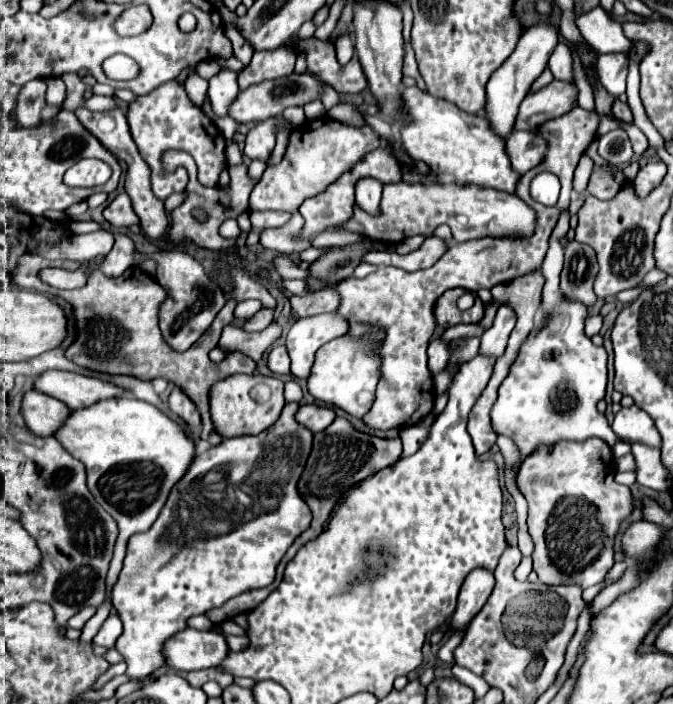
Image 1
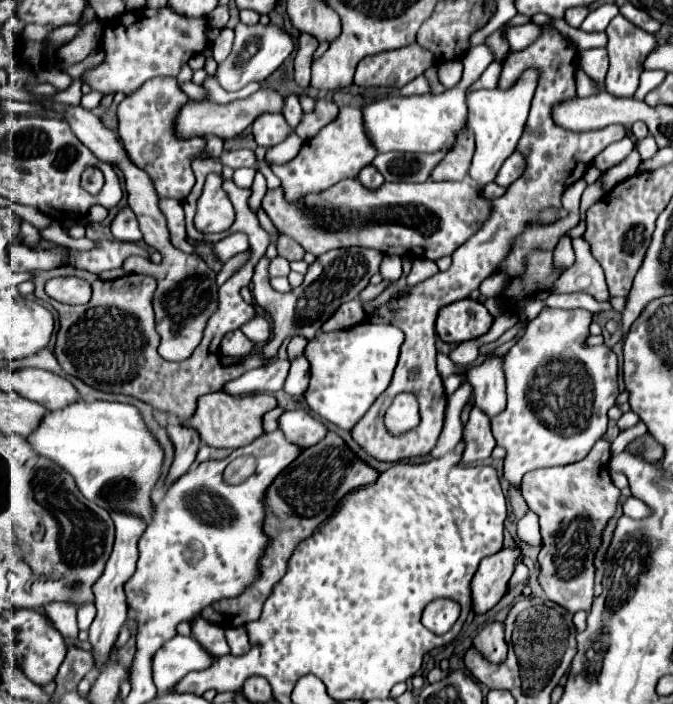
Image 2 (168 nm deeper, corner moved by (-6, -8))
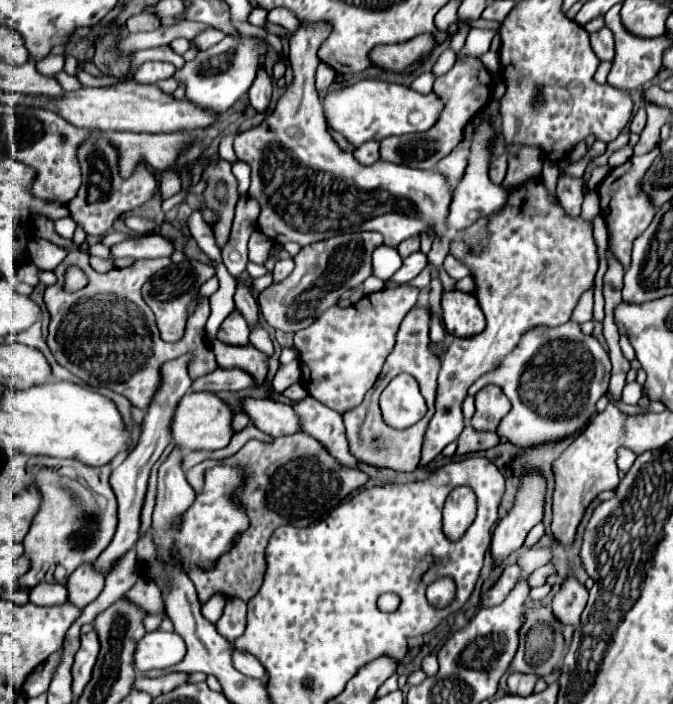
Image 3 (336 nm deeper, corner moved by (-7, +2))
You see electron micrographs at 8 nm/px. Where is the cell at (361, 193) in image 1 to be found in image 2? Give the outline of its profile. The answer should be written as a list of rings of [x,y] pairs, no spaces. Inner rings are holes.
[[[373,164],[365,166],[365,168],[359,172],[359,180],[361,180],[361,184],[367,186],[367,188],[379,188],[379,184],[385,182],[383,176],[381,176],[381,172],[379,172]]]

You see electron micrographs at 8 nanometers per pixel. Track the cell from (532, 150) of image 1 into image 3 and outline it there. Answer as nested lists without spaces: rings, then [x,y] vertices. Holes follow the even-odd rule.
[[[500,154],[500,158],[494,158],[492,166],[490,166],[492,182],[494,184],[502,184],[506,172],[508,172],[508,154]]]

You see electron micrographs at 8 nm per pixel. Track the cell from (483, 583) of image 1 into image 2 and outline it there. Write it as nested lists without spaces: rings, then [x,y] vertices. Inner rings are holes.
[[[503,546],[497,554],[491,554],[481,560],[475,580],[471,584],[475,612],[483,614],[503,598],[519,554],[521,554],[519,546]]]

